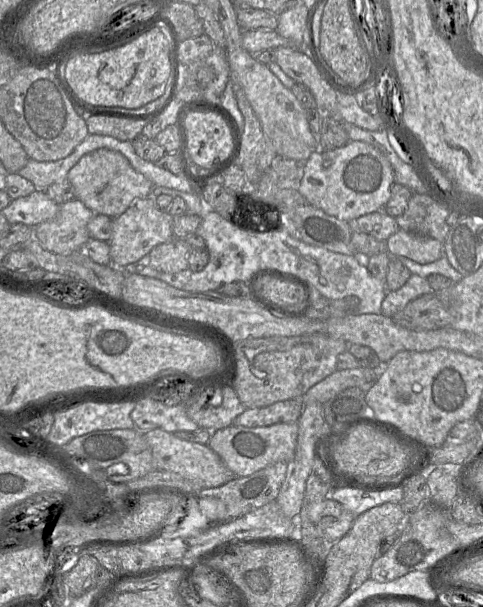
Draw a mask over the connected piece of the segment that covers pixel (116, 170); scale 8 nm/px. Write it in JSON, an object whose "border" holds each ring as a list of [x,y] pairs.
{"border":[[[99,148],[82,156],[69,170],[67,180],[76,199],[94,214],[110,217],[121,215],[137,199],[154,196],[152,181],[137,171],[122,153],[108,148]]]}

